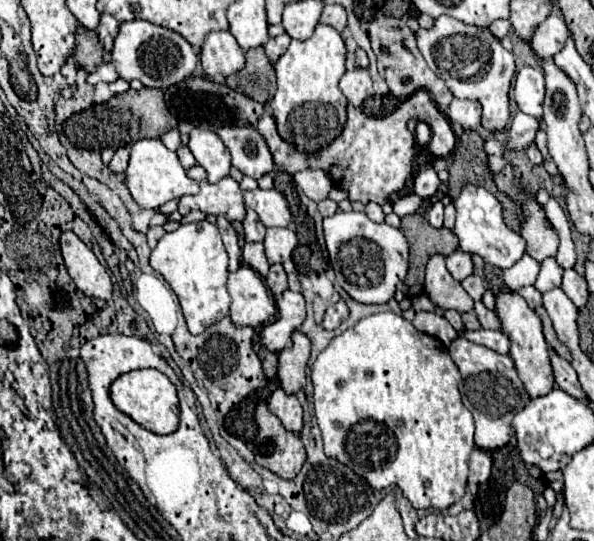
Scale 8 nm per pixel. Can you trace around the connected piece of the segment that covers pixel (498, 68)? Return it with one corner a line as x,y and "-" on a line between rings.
439,16
431,30
417,30
417,46
429,68
445,80
455,98
477,100
483,106
481,126
489,132
503,132
509,124
509,88
515,74
513,54
487,28
467,26
451,16

